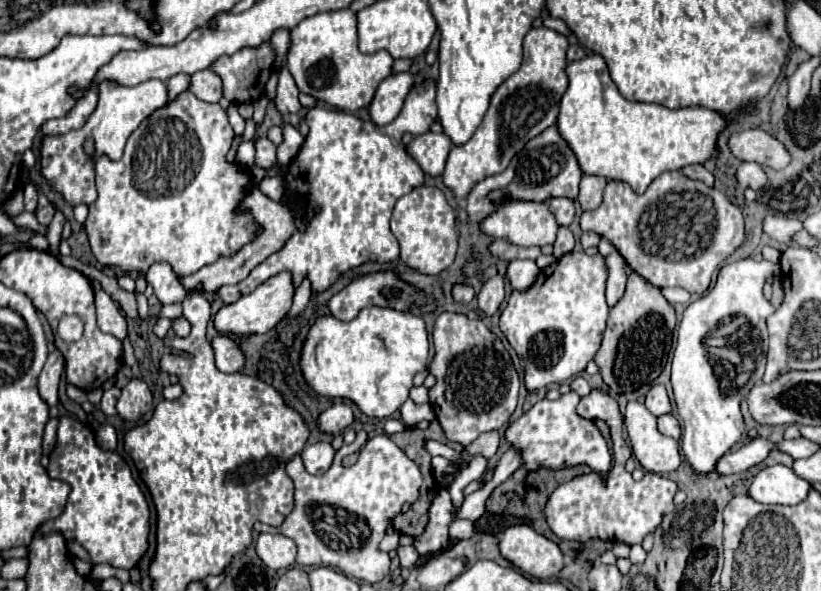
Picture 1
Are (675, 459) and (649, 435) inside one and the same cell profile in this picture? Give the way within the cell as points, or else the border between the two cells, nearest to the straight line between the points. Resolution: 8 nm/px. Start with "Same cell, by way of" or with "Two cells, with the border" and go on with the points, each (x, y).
Same cell, by way of (661, 446)

